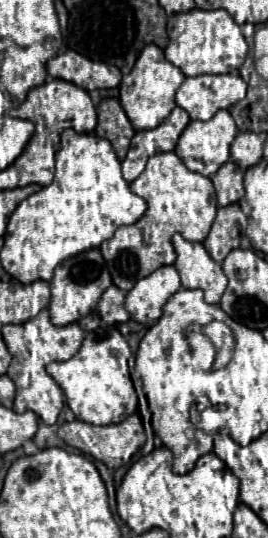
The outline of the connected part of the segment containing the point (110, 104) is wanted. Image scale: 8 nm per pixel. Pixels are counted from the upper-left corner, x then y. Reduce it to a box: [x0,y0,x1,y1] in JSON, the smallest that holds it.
[95,99,135,161]

